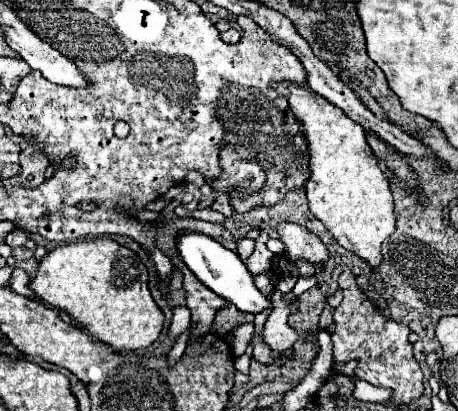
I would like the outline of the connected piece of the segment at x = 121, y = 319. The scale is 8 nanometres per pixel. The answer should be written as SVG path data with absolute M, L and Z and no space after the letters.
M108 237L56 247L40 261L28 287L36 299L64 311L76 327L86 329L90 337L114 351L146 349L158 339L164 325L164 315L148 291L146 267L134 251Z

